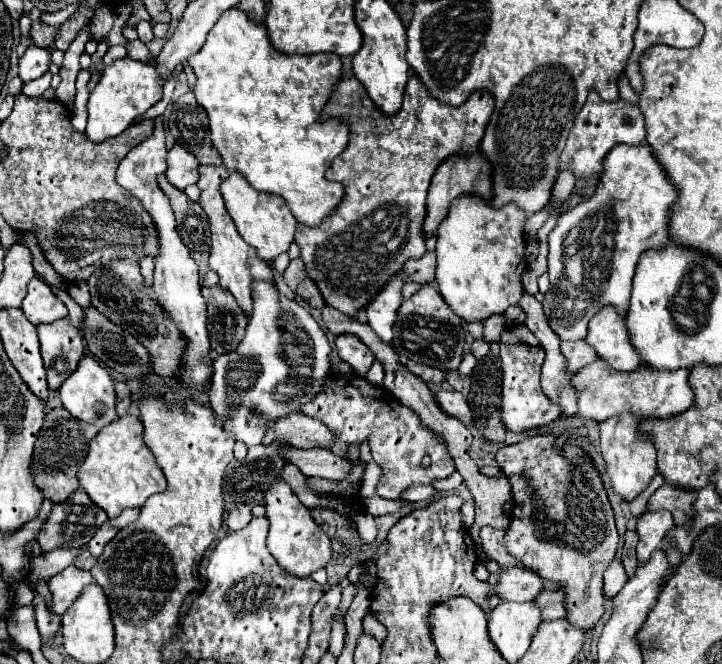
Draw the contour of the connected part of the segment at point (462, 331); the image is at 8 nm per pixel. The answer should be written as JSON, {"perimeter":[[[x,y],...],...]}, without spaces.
{"perimeter":[[[423,286],[417,294],[405,300],[397,310],[397,322],[393,324],[393,342],[395,352],[407,356],[409,360],[439,368],[439,370],[457,370],[463,360],[463,344],[467,328],[459,316],[455,316],[449,306],[443,302],[441,294],[433,286]]]}

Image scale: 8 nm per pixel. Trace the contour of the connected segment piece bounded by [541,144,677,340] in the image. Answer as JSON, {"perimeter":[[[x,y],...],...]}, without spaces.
{"perimeter":[[[619,144],[605,156],[605,172],[597,184],[597,190],[585,202],[567,208],[557,226],[549,232],[549,256],[547,256],[547,274],[549,274],[549,292],[543,298],[543,312],[551,330],[561,340],[583,340],[587,332],[587,322],[603,308],[613,306],[619,316],[627,314],[631,298],[631,280],[639,256],[647,250],[659,250],[669,244],[669,210],[677,200],[677,190],[669,182],[665,170],[653,158],[649,146],[627,146]]]}

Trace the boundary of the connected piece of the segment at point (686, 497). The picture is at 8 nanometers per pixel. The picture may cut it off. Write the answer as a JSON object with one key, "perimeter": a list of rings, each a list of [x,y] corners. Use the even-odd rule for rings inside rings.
{"perimeter":[[[663,484],[649,498],[647,508],[651,512],[669,510],[673,514],[673,518],[675,518],[675,524],[689,526],[689,522],[693,522],[693,502],[695,500],[697,500],[697,492],[679,490],[675,486],[671,486],[671,484]]]}

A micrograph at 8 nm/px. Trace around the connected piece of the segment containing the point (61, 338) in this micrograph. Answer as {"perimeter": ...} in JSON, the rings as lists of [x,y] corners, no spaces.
{"perimeter":[[[67,318],[53,324],[37,324],[37,334],[47,370],[47,382],[55,392],[65,378],[77,370],[79,360],[85,356],[85,340],[81,330],[75,328]]]}

